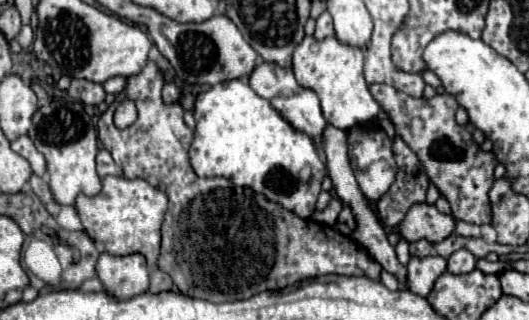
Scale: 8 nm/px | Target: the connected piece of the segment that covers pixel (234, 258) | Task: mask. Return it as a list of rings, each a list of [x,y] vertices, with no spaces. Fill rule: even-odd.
[[[147,62],[147,66],[129,78],[127,88],[117,94],[115,102],[109,110],[99,118],[99,142],[107,148],[115,160],[121,162],[123,174],[127,178],[143,178],[149,184],[157,184],[165,196],[169,198],[169,210],[175,210],[173,218],[161,226],[161,252],[157,260],[157,268],[167,272],[181,294],[191,298],[203,298],[209,302],[235,302],[251,298],[265,290],[281,290],[285,286],[297,284],[305,278],[315,278],[323,274],[343,274],[343,276],[367,276],[379,280],[381,266],[375,262],[363,246],[355,244],[349,236],[343,236],[335,226],[319,224],[315,220],[303,220],[293,212],[285,210],[277,202],[267,200],[263,194],[255,194],[253,190],[235,188],[225,178],[199,178],[191,164],[187,150],[193,140],[193,130],[183,122],[183,106],[181,102],[165,104],[161,100],[161,88],[165,80],[155,62]],[[125,100],[133,100],[139,112],[139,118],[129,128],[115,128],[113,112]]]

